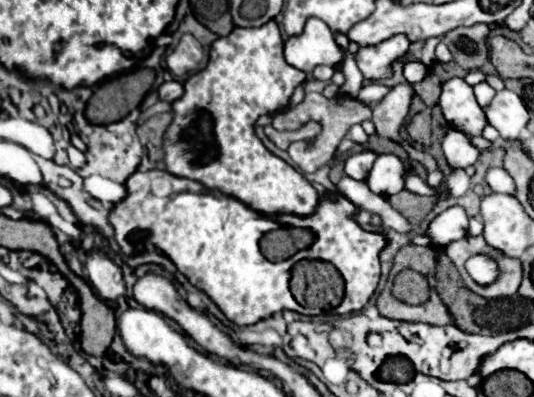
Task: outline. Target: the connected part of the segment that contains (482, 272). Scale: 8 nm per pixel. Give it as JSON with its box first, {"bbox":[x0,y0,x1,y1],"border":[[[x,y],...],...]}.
{"bbox":[466,254,500,286],"border":[[[476,254],[476,256],[468,258],[466,272],[480,286],[488,286],[488,284],[496,282],[496,278],[500,276],[500,266],[498,266],[496,258],[492,258],[488,254]]]}

